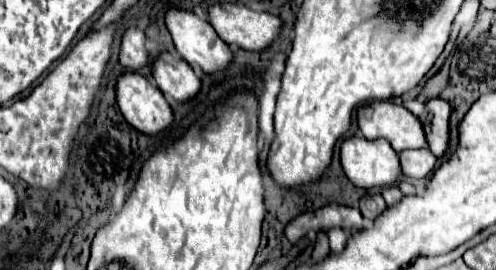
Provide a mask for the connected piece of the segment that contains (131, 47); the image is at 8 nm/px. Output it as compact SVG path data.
M129 27L121 37L119 63L129 71L139 71L147 63L145 33L137 27Z

